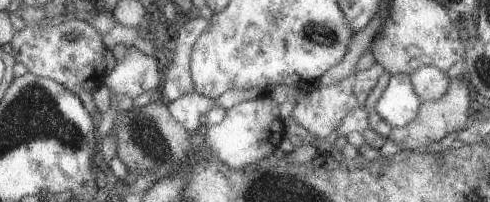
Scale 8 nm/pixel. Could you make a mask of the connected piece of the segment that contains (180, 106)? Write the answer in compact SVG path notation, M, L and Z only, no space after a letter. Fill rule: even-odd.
M193 92L168 105L174 119L188 132L198 133L205 129L203 119L214 106L214 100L214 98L206 98L200 93Z

